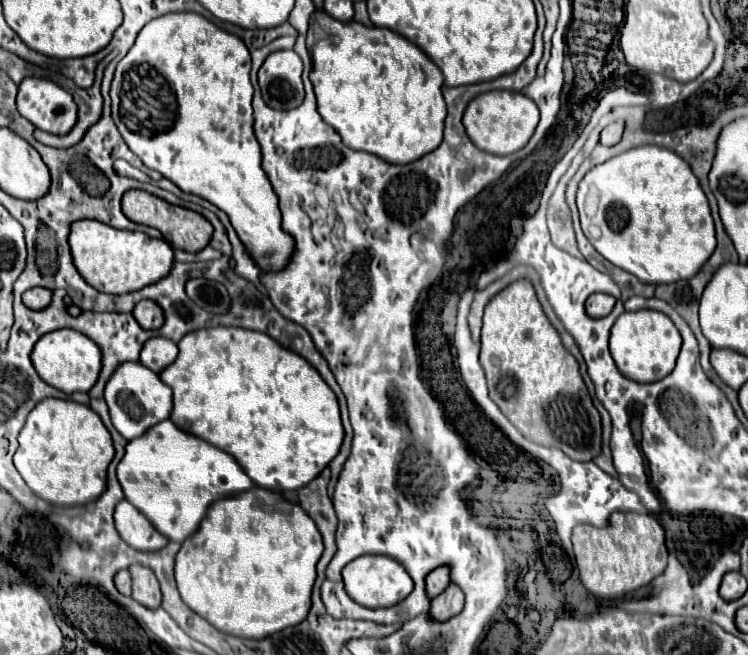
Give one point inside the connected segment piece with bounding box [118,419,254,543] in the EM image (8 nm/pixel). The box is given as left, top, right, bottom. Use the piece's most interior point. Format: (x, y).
(171, 477)

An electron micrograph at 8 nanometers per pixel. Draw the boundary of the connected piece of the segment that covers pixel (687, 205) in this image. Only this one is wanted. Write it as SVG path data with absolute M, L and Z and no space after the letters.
M658 145L634 147L592 167L578 185L576 205L582 231L594 249L612 265L636 275L642 283L658 285L694 277L716 247L714 219L698 179L682 157Z

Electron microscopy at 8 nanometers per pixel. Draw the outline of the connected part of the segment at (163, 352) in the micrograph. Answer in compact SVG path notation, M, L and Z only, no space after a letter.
M152 337L146 341L146 345L140 351L140 361L152 369L154 373L160 373L166 369L178 355L178 347L174 341L166 337Z

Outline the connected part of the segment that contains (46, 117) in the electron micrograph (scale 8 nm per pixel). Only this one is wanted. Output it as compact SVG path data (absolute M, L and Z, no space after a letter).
M26 77L18 85L18 111L34 127L66 135L76 123L76 103L70 93L50 79Z

